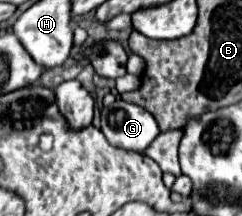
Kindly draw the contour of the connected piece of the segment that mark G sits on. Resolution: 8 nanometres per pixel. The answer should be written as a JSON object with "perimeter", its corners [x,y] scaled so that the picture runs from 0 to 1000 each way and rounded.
{"perimeter":[[[492,440],[467,486],[417,505],[417,606],[459,671],[533,699],[591,699],[657,625],[624,523],[508,468]]]}

